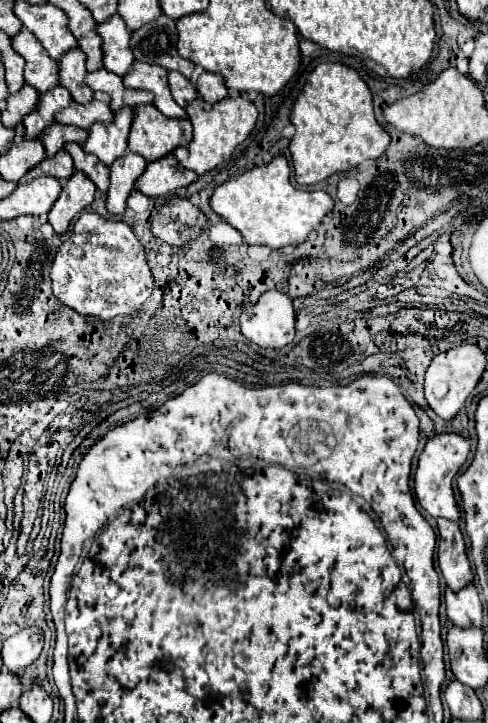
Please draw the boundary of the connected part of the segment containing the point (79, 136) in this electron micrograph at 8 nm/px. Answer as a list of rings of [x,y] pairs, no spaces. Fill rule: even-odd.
[[[52,124],[40,136],[42,144],[46,144],[46,154],[50,158],[56,156],[56,152],[62,150],[64,144],[68,144],[68,142],[82,144],[82,142],[86,142],[86,138],[88,138],[88,130],[74,128],[74,126],[64,126],[64,124]]]

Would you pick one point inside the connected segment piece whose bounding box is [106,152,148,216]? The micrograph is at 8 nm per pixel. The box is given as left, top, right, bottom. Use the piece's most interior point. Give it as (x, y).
(125, 171)

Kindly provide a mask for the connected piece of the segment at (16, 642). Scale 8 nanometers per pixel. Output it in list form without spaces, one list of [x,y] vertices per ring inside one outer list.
[[[36,626],[24,628],[22,632],[6,638],[2,648],[4,666],[14,674],[22,674],[40,656],[42,642],[44,642],[42,630]]]

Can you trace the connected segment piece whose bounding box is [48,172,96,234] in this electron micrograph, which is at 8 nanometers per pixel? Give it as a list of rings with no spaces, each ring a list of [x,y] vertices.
[[[74,172],[74,176],[64,184],[60,198],[48,214],[48,222],[58,234],[64,234],[72,222],[72,218],[82,212],[86,206],[94,202],[96,188],[88,176],[82,172]]]

